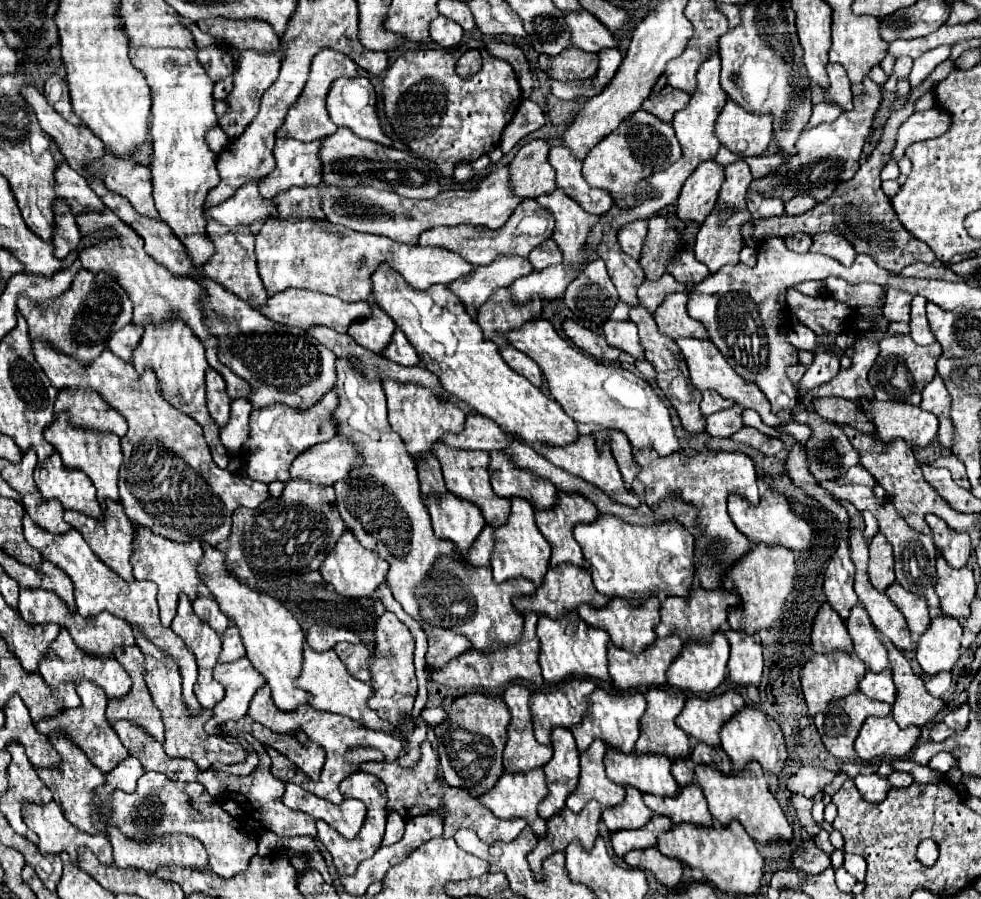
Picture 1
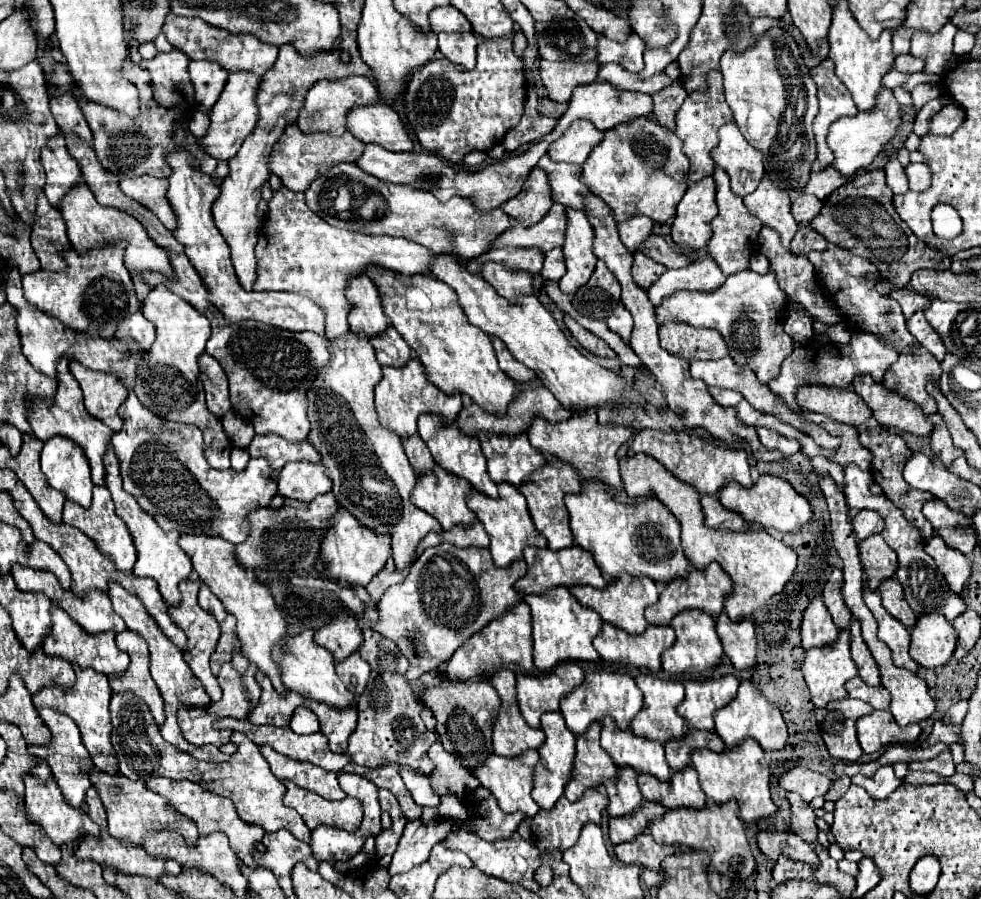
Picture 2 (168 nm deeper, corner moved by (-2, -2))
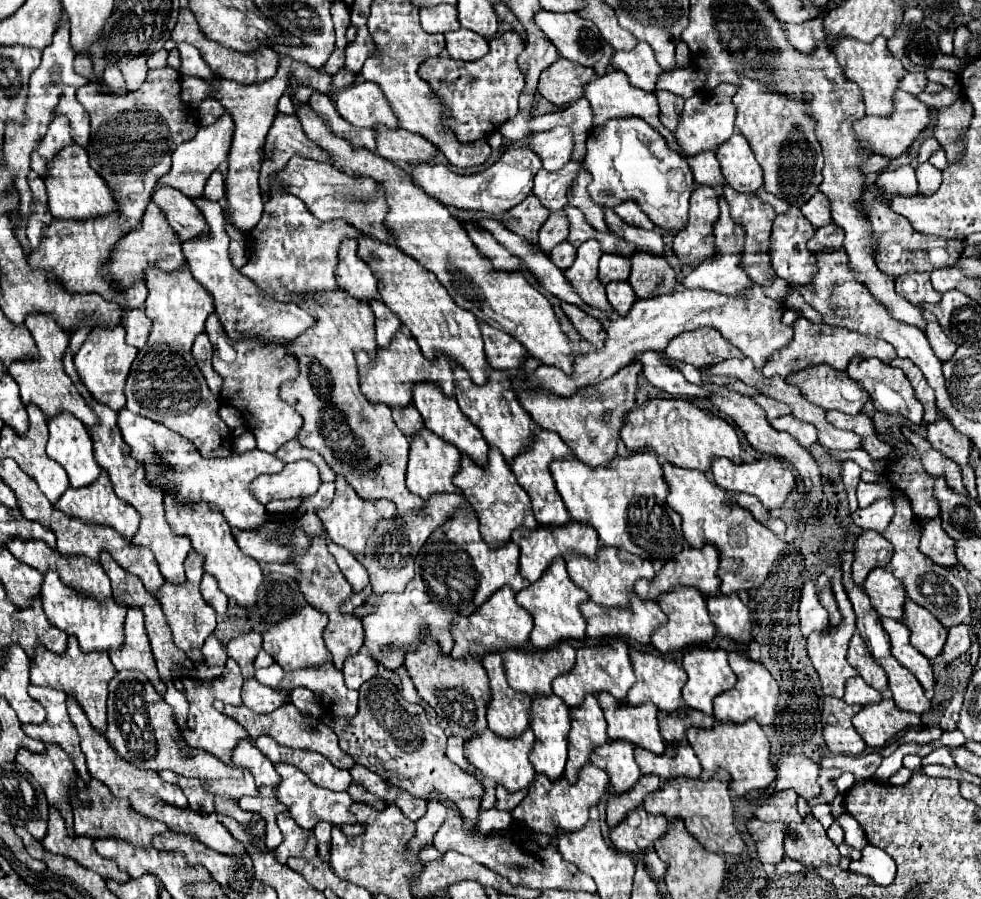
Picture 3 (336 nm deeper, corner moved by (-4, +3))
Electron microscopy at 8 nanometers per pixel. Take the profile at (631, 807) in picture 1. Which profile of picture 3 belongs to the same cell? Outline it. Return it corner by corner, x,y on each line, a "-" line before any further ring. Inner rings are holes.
609,742
595,752
605,760
613,794
625,794
639,782
641,772
633,758
633,746
627,746
627,742

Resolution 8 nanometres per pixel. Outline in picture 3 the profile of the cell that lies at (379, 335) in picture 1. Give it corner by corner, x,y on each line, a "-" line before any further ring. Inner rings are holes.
343,242
339,248
339,266
335,270
337,284
349,296
361,302
373,302
379,294
377,280
369,266
357,256
357,242

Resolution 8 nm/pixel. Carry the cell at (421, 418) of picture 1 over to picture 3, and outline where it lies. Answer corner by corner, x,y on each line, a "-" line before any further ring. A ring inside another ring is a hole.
399,332
387,350
379,348
375,362
371,362
367,354
363,354
363,350
357,350
357,362
361,374
361,390
367,396
367,400
373,404
385,404
389,408
407,408
413,400
413,386
417,382
433,382
443,390
445,396
455,396
455,384
451,380
453,378
451,362
447,358
437,358
435,362
427,362
417,342
405,332
-
437,378
445,378
445,380
437,380

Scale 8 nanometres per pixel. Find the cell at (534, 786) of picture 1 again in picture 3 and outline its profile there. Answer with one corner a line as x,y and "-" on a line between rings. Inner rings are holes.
485,730
483,734
477,734
475,738
471,738
465,744
465,754
467,754
469,764
475,766
485,778
491,778
491,780
495,780
495,784
505,786
507,792
519,792
519,790
527,790
535,778
535,770
529,762
533,744
535,744
533,730
525,730
523,736
509,738
509,740
499,738
491,730

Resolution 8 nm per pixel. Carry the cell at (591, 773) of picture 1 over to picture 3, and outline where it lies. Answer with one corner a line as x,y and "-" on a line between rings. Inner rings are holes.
587,698
579,710
571,710
571,734
569,734
569,758
565,766
565,778
575,784
579,770
589,762
593,748
609,742
607,722
597,698

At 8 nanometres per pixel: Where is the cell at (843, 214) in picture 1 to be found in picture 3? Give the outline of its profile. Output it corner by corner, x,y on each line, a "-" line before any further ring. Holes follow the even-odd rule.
865,188
859,204
871,224
871,230
873,230
871,234
875,236
875,262
883,274
891,278
899,278
901,274
909,274
909,272
931,272
937,268
947,268
959,260
963,252
963,240
931,238
915,232
907,222
907,218
891,210
891,202
885,192
873,192

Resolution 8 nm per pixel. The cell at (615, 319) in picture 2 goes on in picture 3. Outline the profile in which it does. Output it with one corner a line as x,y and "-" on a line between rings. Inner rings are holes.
609,282
605,290
607,290
607,300
611,302
613,310
619,316
625,316
635,302
635,292
631,290
629,282

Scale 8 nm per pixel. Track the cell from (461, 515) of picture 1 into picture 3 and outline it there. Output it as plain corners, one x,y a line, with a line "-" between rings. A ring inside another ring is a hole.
421,430
409,450
409,468
407,468
407,488
421,496
423,500
429,500
435,494
461,494
461,490
453,484
453,476
461,468
461,454
453,446
447,446
447,442
439,442
435,434
427,434
427,430

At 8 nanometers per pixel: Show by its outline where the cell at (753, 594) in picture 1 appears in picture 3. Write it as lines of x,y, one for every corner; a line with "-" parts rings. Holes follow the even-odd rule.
663,462
661,468
669,488
667,504
669,498
675,498
671,508
683,520
683,536
687,544
691,548
701,548
705,544
711,544
719,552
721,594
733,594
733,592
739,594
759,588
767,580
777,558
787,548
787,542
779,540
769,528
765,528
751,514
747,514
747,510
739,510
739,506
727,506
725,492
713,486
703,472
677,468
669,462

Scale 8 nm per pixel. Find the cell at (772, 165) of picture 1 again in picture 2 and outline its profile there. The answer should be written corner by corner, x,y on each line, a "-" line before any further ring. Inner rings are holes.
829,167
827,171
819,171
819,173
811,173
811,179
807,183
807,187
803,189
805,193
813,193
817,195
821,201
827,199
835,189
839,189
843,183
851,181
853,177
845,179
839,175
839,171
835,167

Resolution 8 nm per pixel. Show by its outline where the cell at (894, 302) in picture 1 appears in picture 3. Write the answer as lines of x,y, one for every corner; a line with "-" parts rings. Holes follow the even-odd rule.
921,272
921,274
903,274
895,280
895,290
899,296
903,296
905,300
909,300
911,304
919,306
923,302
939,302
941,294
933,290
931,286
931,280
929,280
929,274
927,272

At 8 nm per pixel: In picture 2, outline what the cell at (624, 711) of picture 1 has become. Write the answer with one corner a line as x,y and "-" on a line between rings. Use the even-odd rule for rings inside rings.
601,669
601,671
585,671
585,681
581,683
581,687
575,687
573,691
569,691
569,695
565,695
565,699
561,699
561,713
567,721
567,727
575,735
585,733
593,721
601,721
607,715
613,717
615,723
627,731
631,719
639,713
641,705
643,693
629,673

